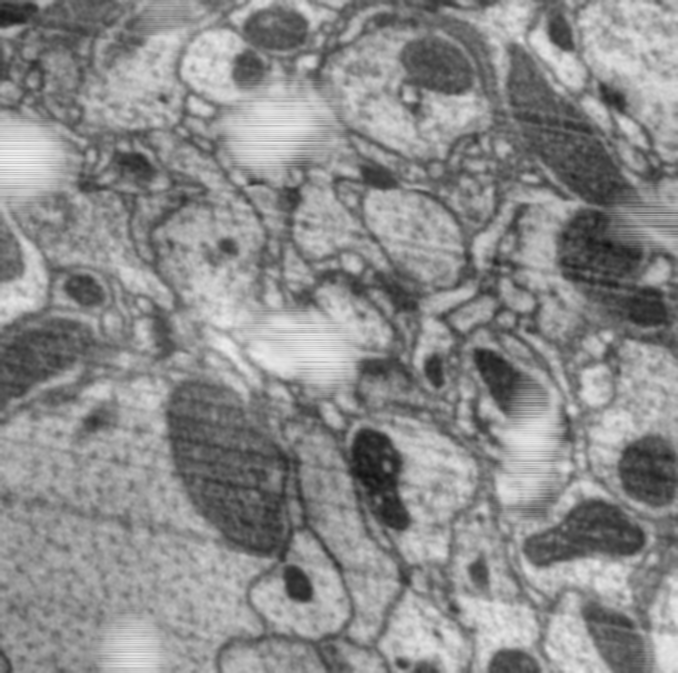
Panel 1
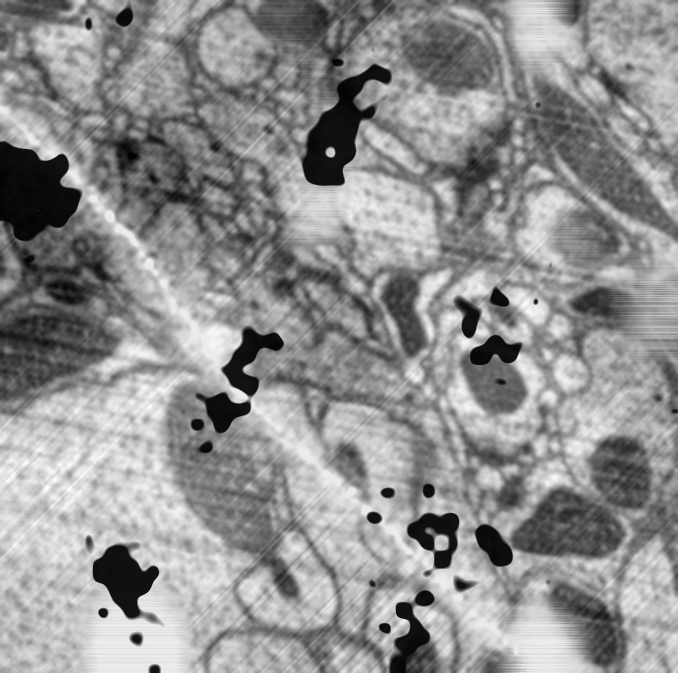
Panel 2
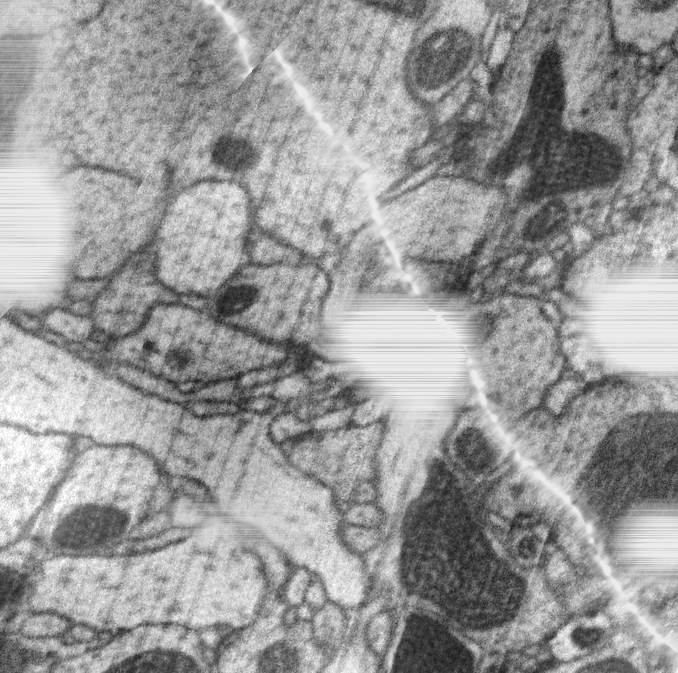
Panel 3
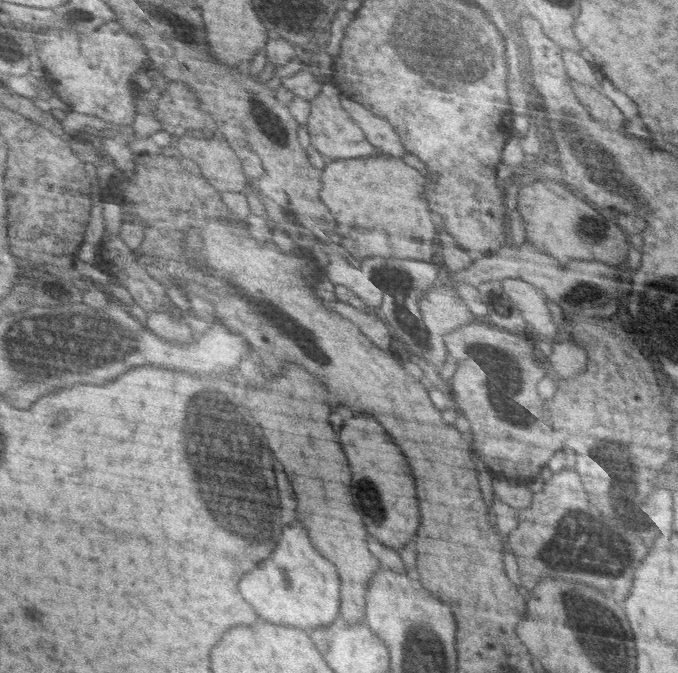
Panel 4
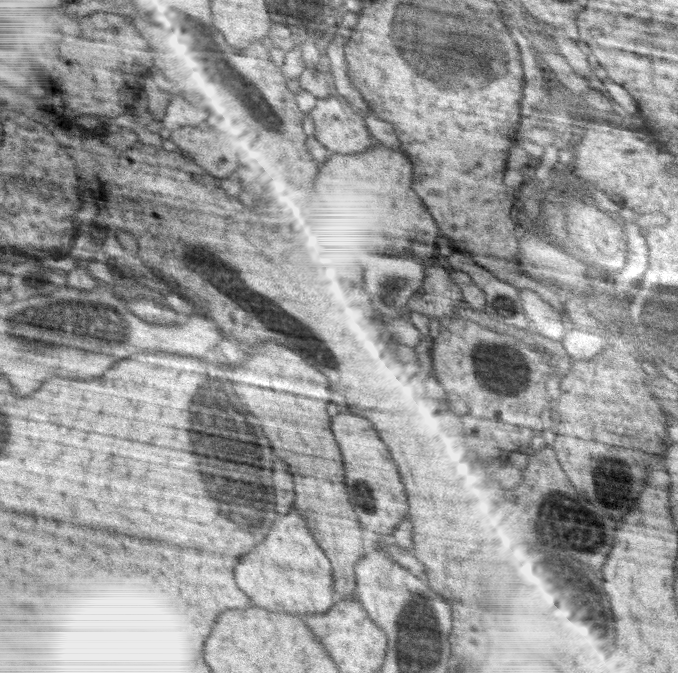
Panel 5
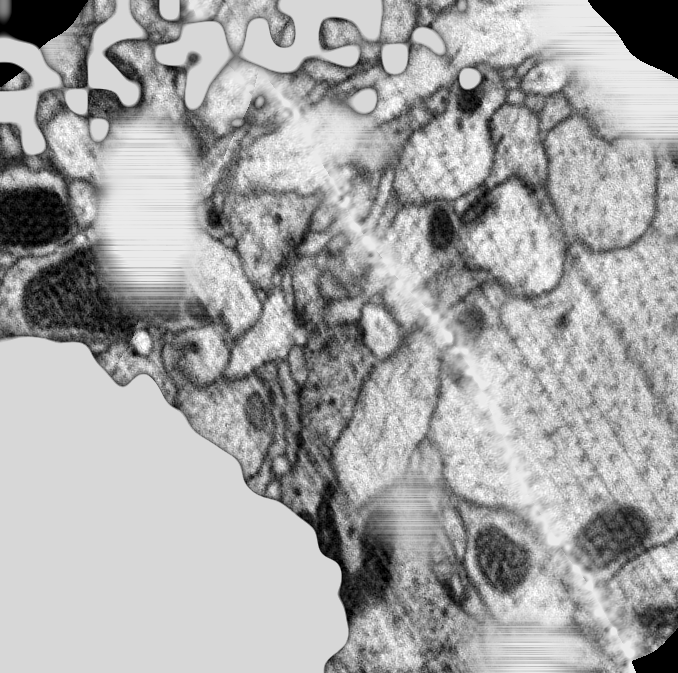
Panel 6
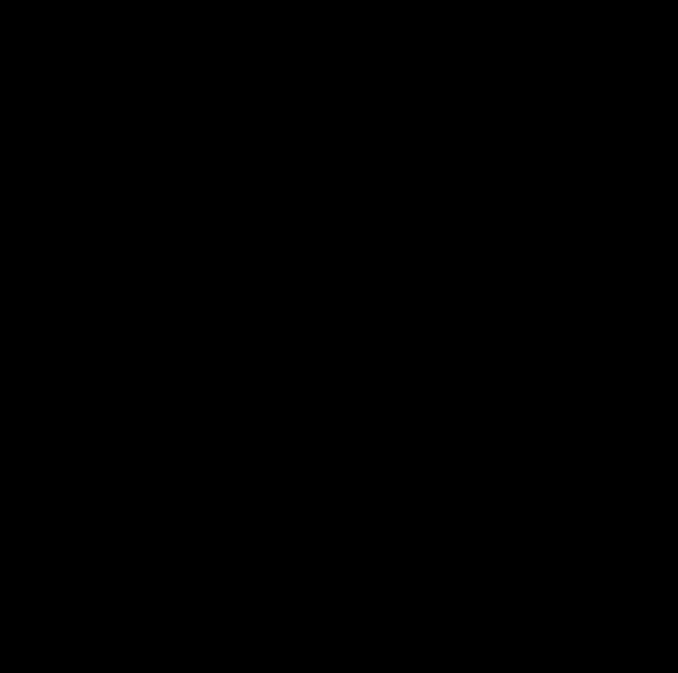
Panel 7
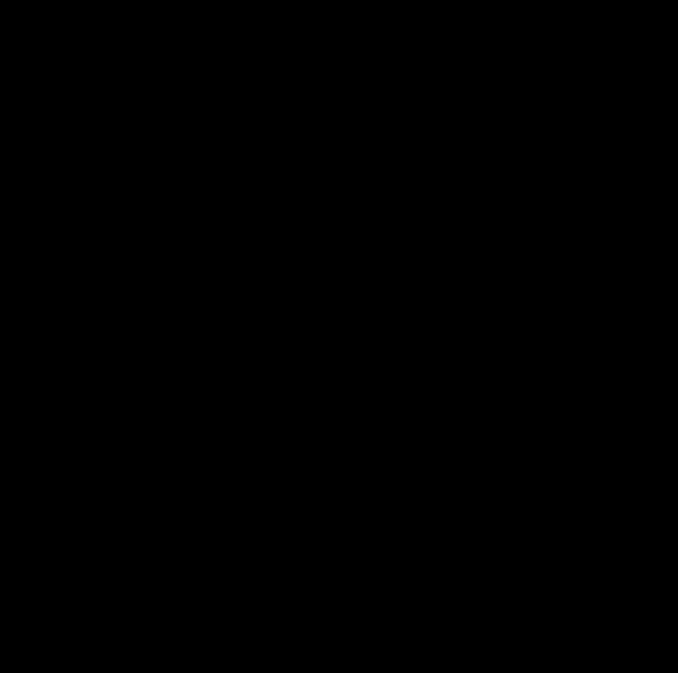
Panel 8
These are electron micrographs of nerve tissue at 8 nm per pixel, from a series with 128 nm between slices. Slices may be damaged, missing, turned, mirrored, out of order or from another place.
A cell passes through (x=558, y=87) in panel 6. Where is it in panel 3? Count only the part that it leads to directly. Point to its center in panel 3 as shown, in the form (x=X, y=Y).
(x=69, y=326)

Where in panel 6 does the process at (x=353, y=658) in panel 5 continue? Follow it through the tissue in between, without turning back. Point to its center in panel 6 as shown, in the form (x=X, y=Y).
(x=518, y=153)

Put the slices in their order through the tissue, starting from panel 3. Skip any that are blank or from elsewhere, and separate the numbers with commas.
3, 6, 5, 4, 2, 1

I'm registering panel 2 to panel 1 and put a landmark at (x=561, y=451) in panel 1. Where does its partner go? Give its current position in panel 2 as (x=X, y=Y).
(x=538, y=443)

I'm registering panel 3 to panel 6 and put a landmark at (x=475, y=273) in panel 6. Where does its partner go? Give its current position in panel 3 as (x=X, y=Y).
(x=239, y=252)

